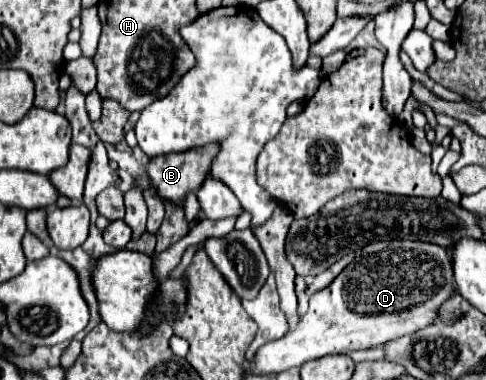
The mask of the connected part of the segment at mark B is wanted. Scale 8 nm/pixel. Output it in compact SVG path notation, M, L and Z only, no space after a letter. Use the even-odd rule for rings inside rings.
M212 143L212 145L202 147L202 149L190 149L184 153L152 157L150 163L146 165L150 189L156 193L156 197L160 201L170 201L172 205L182 205L184 199L188 197L188 193L196 193L200 189L200 185L204 183L204 179L208 177L210 163L212 163L212 157L216 155L216 149L218 149L218 145Z

